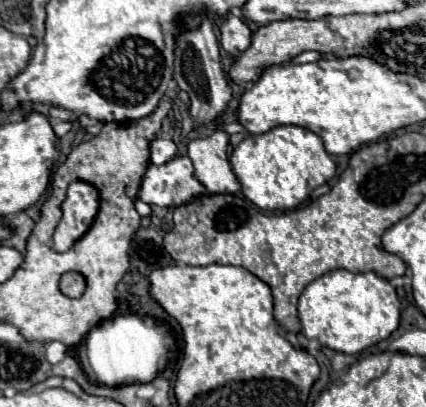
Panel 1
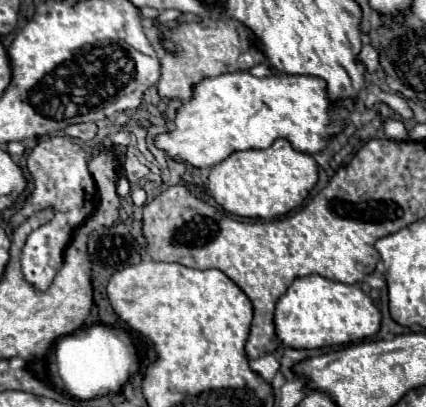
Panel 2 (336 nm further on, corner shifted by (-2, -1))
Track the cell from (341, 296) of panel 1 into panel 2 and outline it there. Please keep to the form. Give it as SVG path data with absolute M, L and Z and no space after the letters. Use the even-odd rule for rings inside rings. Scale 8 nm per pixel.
M320 275L298 277L278 299L274 311L276 337L294 349L322 349L356 343L372 337L380 329L380 311L370 297L356 285L324 279Z

